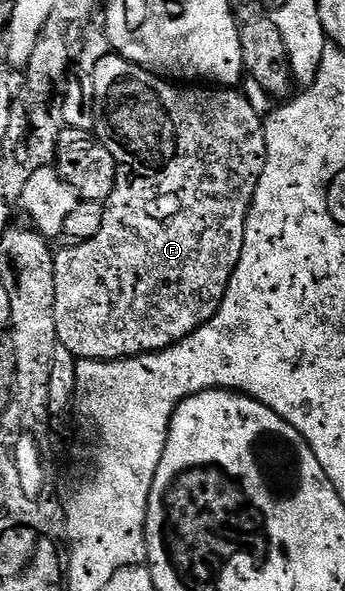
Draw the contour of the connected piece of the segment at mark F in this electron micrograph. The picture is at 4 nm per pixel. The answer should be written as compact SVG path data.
M113 51L100 59L95 67L93 76L95 83L95 125L93 132L96 134L98 140L104 143L104 147L108 147L108 151L112 151L112 159L116 163L116 183L114 184L112 195L104 203L106 207L104 211L104 223L100 227L99 233L92 235L92 239L88 239L88 243L68 245L59 248L54 254L54 270L56 271L56 335L58 336L58 343L63 344L64 347L68 347L68 351L77 359L83 361L120 361L124 357L139 357L142 353L159 353L161 349L172 347L176 342L193 335L200 326L208 323L208 319L212 319L212 315L216 315L216 311L220 309L220 303L224 299L228 283L236 271L236 263L240 263L240 251L244 251L246 216L250 210L251 203L254 202L258 180L264 171L264 163L266 162L266 130L263 118L252 107L250 100L234 87L187 87L185 84L175 83L173 80L163 79L159 74L152 73L149 69L142 68L141 65L133 65L131 61L119 57Z

